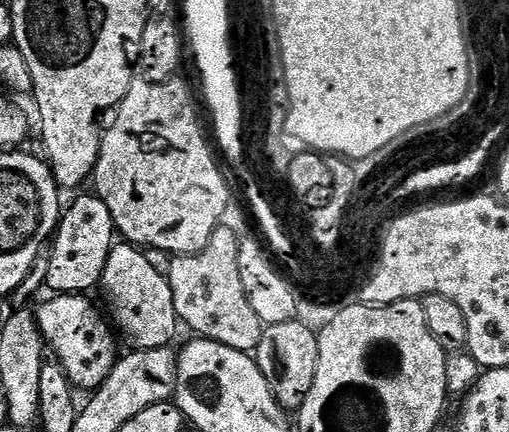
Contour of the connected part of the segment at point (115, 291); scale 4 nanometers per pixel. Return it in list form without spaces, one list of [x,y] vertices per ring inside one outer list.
[[[119,241],[111,248],[109,261],[105,261],[102,291],[103,299],[107,302],[106,310],[109,315],[111,310],[110,318],[114,326],[131,338],[132,348],[144,351],[166,347],[172,342],[170,339],[174,337],[177,328],[173,289],[166,275],[157,273],[157,269],[149,265],[146,254],[138,246]]]

